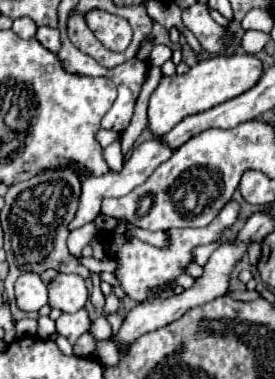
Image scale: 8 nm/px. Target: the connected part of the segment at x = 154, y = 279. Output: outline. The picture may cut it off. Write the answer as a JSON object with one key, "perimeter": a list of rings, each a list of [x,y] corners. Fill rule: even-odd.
{"perimeter":[[[231,199],[221,211],[219,215],[207,225],[207,227],[185,227],[185,229],[167,229],[167,237],[169,237],[169,245],[167,247],[153,247],[137,237],[133,237],[127,229],[127,223],[125,219],[119,219],[117,227],[111,231],[111,233],[105,233],[101,235],[101,243],[103,243],[103,249],[107,253],[107,257],[115,259],[119,263],[119,267],[115,269],[115,275],[119,277],[121,281],[121,287],[123,291],[133,299],[133,301],[147,301],[151,297],[157,295],[157,289],[159,293],[165,291],[165,285],[171,283],[171,287],[175,287],[175,279],[179,275],[185,273],[187,265],[191,265],[195,259],[193,259],[193,249],[199,247],[199,245],[209,245],[213,241],[217,241],[225,229],[229,229],[237,217],[239,217],[239,211],[241,211],[241,205]]]}

